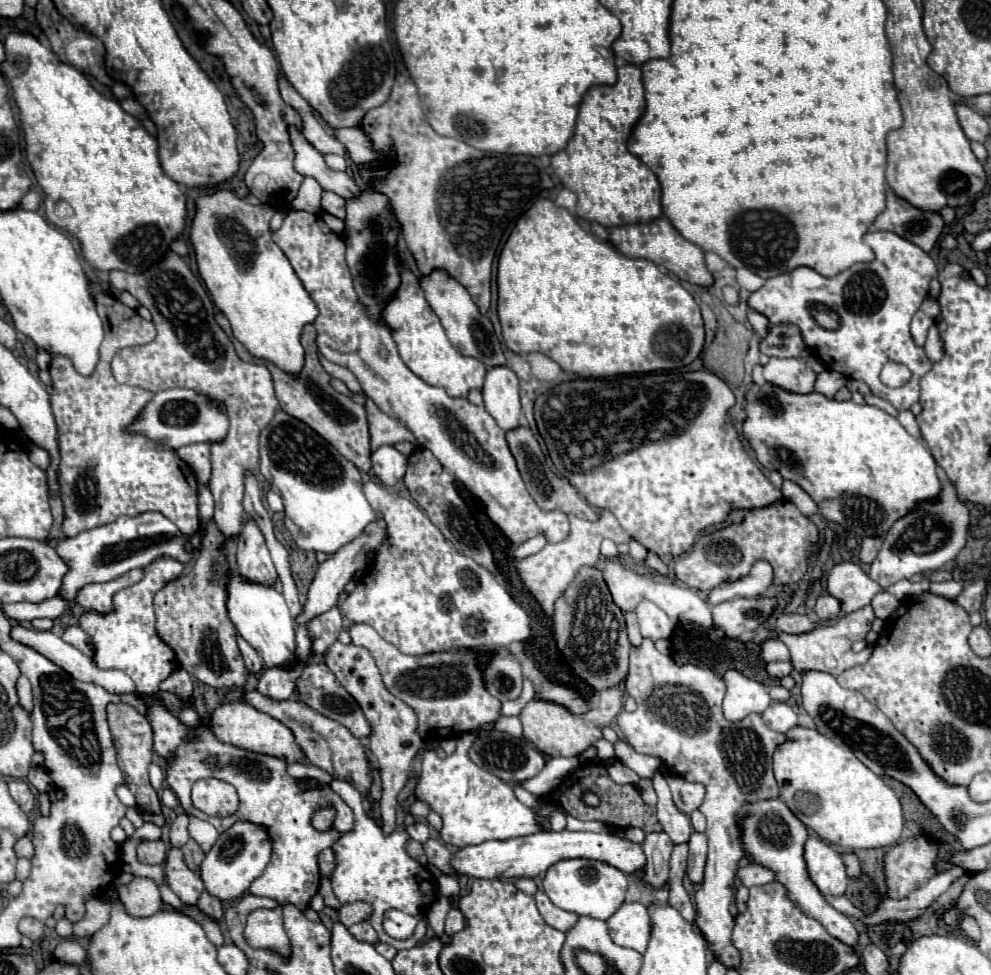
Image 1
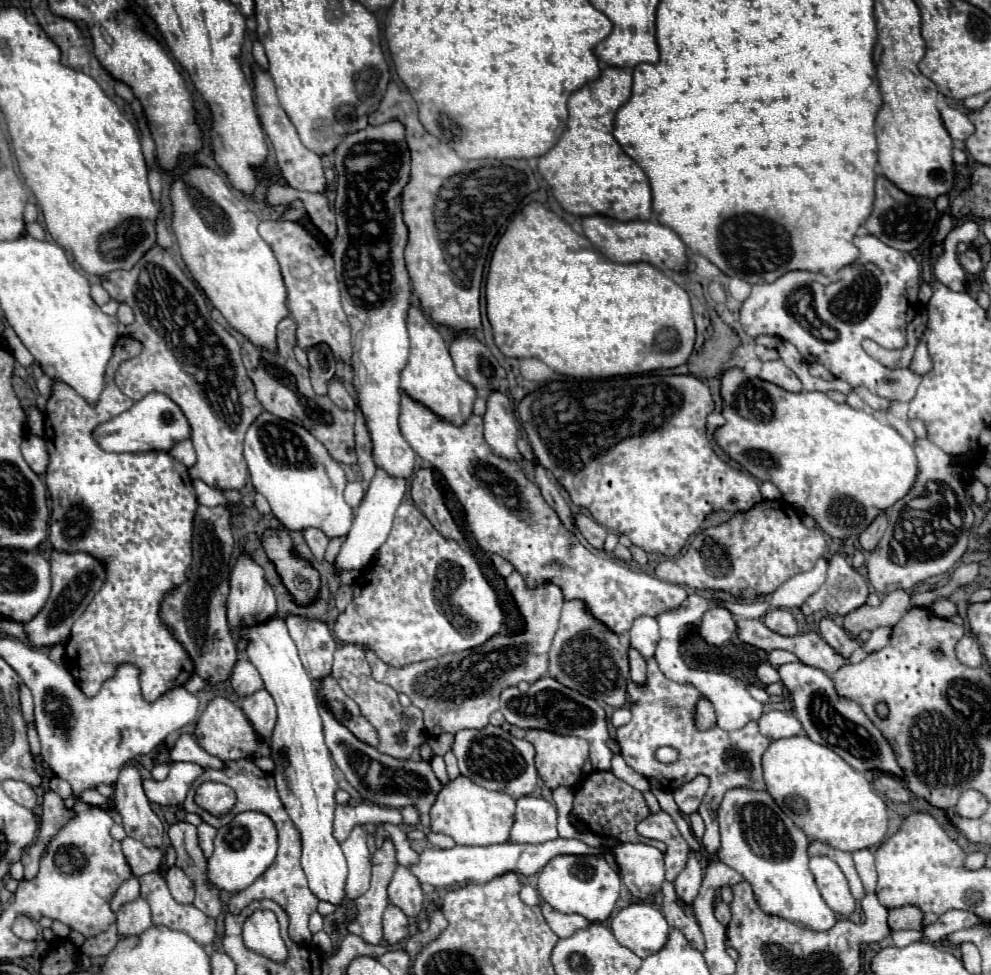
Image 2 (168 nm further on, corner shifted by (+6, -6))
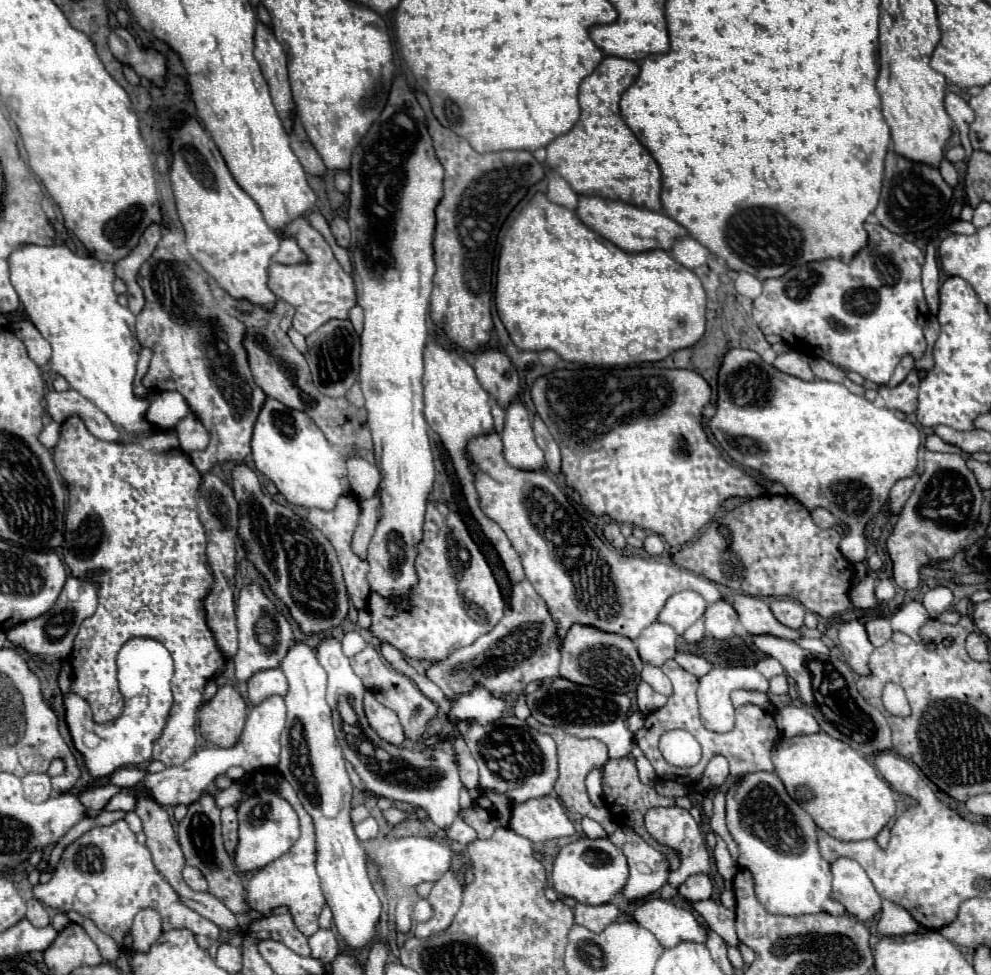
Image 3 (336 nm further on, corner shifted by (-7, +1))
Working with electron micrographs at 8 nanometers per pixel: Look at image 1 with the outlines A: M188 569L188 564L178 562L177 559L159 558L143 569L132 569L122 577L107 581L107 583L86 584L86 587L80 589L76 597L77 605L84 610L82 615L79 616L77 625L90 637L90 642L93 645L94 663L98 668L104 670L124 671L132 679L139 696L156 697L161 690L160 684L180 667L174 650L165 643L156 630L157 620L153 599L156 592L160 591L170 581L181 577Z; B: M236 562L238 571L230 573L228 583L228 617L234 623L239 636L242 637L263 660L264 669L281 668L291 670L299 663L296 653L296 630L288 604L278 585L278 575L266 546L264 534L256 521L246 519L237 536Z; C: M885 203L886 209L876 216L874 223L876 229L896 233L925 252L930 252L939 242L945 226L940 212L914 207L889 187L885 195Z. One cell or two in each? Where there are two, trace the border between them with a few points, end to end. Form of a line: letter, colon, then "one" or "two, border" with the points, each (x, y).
A: two, border (143, 569), (136, 582), (112, 596), (111, 610), (105, 613), (84, 611)
B: two, border (236, 573), (251, 582), (275, 586)
C: one

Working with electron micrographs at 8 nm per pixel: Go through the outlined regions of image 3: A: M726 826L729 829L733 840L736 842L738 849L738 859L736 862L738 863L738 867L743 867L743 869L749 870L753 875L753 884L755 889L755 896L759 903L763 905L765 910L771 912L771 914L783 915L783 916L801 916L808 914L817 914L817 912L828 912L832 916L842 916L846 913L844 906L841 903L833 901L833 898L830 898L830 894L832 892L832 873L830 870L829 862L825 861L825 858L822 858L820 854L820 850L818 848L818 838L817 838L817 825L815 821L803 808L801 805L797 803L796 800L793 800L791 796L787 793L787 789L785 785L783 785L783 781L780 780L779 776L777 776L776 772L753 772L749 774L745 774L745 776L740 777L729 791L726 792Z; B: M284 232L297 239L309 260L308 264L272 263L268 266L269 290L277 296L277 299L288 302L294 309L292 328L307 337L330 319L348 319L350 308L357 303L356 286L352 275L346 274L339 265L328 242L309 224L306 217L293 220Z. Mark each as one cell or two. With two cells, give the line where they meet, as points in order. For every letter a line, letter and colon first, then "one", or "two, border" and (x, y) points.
A: one
B: one

